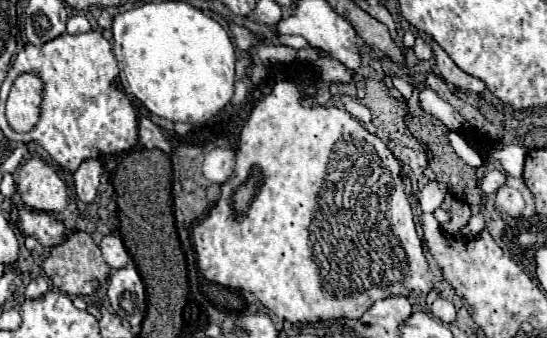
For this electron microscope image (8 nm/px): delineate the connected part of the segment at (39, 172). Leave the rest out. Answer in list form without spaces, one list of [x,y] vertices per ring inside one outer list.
[[[28,158],[18,172],[18,188],[22,202],[40,212],[62,212],[68,204],[66,186],[60,176],[40,158]]]

